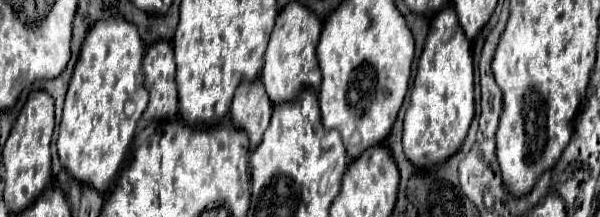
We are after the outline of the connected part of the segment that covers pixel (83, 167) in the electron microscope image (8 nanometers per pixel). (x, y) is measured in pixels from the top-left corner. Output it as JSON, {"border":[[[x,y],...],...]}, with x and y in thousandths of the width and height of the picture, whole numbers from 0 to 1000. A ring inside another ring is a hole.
{"border":[[[190,74],[178,92],[162,97],[142,171],[135,217],[132,281],[125,300],[115,419],[105,484],[105,548],[98,585],[95,696],[102,760],[142,853],[155,853],[162,880],[175,889],[192,843],[195,797],[208,742],[212,687],[222,650],[228,558],[235,548],[245,493],[245,410],[238,401],[237,281],[242,253],[242,207],[237,194],[225,115],[203,74]]]}

